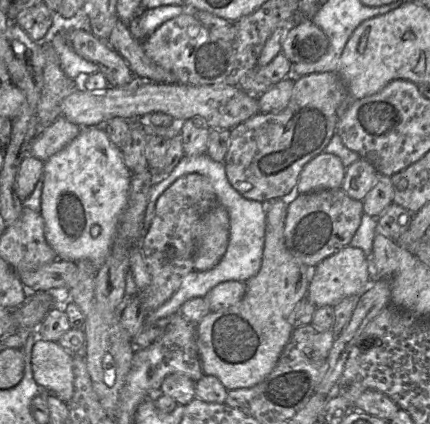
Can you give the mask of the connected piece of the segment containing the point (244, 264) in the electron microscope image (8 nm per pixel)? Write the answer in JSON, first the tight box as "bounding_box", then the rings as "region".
{"bounding_box":[143,153,266,325],"region":[[[207,153],[198,156],[183,156],[172,172],[156,178],[149,193],[148,204],[145,210],[143,229],[148,231],[154,218],[155,206],[160,195],[172,185],[178,178],[189,173],[198,173],[207,177],[217,196],[217,203],[225,207],[229,214],[230,229],[227,250],[220,262],[208,271],[193,270],[183,279],[178,290],[159,308],[148,312],[144,325],[151,324],[159,319],[167,318],[172,314],[179,313],[181,306],[188,300],[196,297],[203,298],[212,288],[225,281],[247,282],[255,276],[261,267],[265,244],[266,231],[266,204],[249,200],[238,193],[228,181],[225,165],[214,161]]]}

